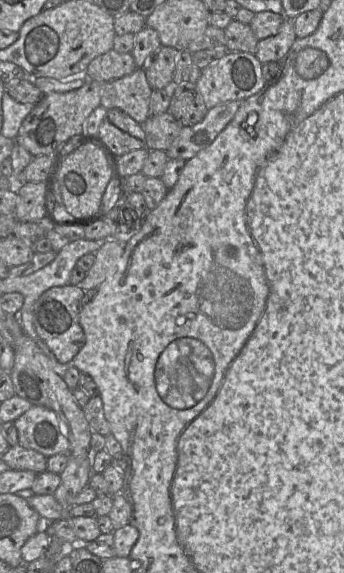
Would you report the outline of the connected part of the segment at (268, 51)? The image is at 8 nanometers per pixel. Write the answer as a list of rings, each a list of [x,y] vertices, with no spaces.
[[[284,18],[275,35],[258,40],[254,55],[261,64],[266,62],[281,63],[295,39],[292,20]]]

